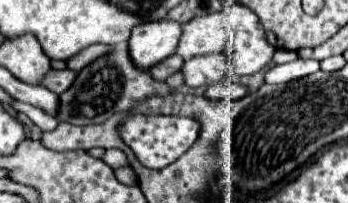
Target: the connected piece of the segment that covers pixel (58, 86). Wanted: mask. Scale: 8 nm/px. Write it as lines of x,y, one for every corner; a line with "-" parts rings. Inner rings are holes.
72,69
50,71
50,75
44,77
42,85
60,95
62,91
66,91
66,87
70,87
70,83
74,83
74,75
78,75
78,71
72,71

